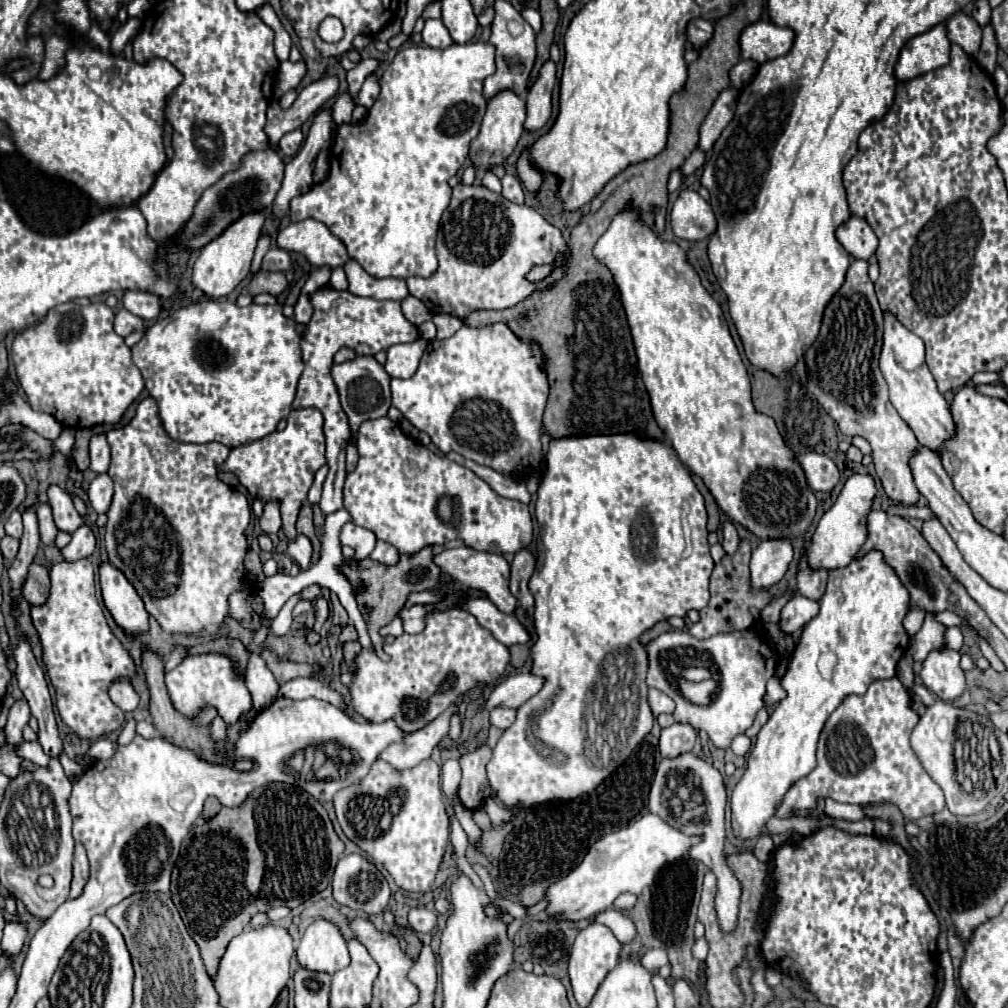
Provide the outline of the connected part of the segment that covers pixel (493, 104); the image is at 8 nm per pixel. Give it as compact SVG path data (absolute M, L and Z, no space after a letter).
M501 90L499 94L495 94L487 102L487 112L485 112L479 136L475 138L475 142L471 142L469 158L473 160L475 168L489 170L491 166L501 164L515 150L517 140L523 132L525 118L527 118L527 112L525 112L525 100L523 98L519 98L513 90Z

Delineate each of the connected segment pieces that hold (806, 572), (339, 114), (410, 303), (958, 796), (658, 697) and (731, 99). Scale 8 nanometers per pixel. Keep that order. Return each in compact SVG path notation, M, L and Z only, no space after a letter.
M801 558L799 570L797 570L797 590L805 598L821 600L821 596L827 590L827 572L825 570L819 570L819 572L809 570L809 566L805 564L805 558Z
M345 90L345 92L335 100L335 104L333 104L333 120L335 120L335 124L337 124L337 126L349 124L355 106L357 106L355 96L353 96L349 90Z
M407 296L403 302L403 314L407 316L407 320L411 320L415 326L419 326L425 320L431 320L433 314L423 306L423 302L419 302L415 296Z
M937 700L933 706L929 706L925 710L925 714L921 716L919 724L915 726L913 734L911 734L911 746L915 750L915 754L919 756L919 760L923 762L925 770L929 772L929 776L941 786L941 790L945 792L945 800L947 800L947 808L951 814L955 816L971 816L971 814L979 814L985 810L985 806L989 804L989 798L979 798L975 800L973 796L969 796L967 792L961 790L959 782L957 782L957 772L955 772L955 758L953 758L953 744L955 744L955 730L957 724L963 718L969 716L979 716L975 712L971 712L969 708L957 708L949 702L941 702Z
M655 688L649 690L649 706L651 706L655 716L673 714L673 710L675 710L675 702L671 702L671 698L665 692L655 690Z
M735 88L723 90L719 94L719 98L715 100L711 112L707 114L707 118L705 118L705 122L701 124L701 130L699 130L697 148L701 152L709 152L713 148L715 140L719 138L719 134L723 132L723 128L731 122L733 112L735 112L735 102L737 102L737 90Z

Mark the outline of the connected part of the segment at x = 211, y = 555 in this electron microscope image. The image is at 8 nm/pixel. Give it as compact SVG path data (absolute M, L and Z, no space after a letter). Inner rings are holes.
M149 396L139 402L135 416L129 424L111 428L107 432L107 442L111 446L111 466L109 476L115 482L115 496L113 504L107 510L109 522L105 526L105 548L109 554L109 560L123 570L123 574L129 578L129 582L135 586L139 596L145 602L147 612L159 622L159 626L169 634L191 634L191 636L221 636L225 628L225 620L231 618L229 614L229 596L241 590L255 590L257 586L253 582L247 582L245 586L245 554L249 550L245 540L245 528L249 526L251 510L245 496L241 496L237 490L227 486L223 480L219 480L219 466L227 460L229 448L219 442L209 444L197 444L189 446L183 442L175 442L163 428L157 402ZM141 498L153 508L157 508L169 526L173 528L177 550L179 550L179 582L177 586L169 584L163 574L159 574L159 566L149 564L147 560L139 558L139 568L129 566L117 550L117 528L129 520L131 504Z

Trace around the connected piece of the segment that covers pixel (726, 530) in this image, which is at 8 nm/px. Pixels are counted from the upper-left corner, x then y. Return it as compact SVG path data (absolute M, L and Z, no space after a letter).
M729 520L723 522L723 540L721 540L721 546L723 546L723 550L725 550L729 556L735 554L737 548L739 548L739 534L737 534L737 528L735 528Z

